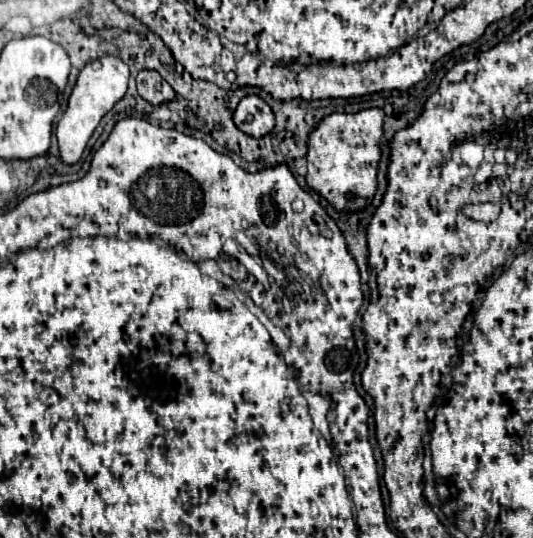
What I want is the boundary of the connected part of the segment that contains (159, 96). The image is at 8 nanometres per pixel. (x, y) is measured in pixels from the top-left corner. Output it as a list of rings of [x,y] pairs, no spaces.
[[[140,71],[136,77],[136,85],[138,85],[140,97],[152,105],[170,103],[176,99],[174,89],[166,79],[162,79],[158,71]]]

